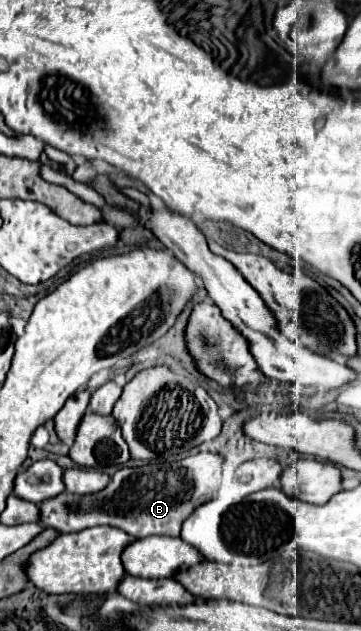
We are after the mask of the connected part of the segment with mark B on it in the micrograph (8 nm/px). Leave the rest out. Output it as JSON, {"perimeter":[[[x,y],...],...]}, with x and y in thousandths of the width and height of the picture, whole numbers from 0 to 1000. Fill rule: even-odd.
{"perimeter":[[[551,716],[474,735],[402,735],[380,742],[341,739],[307,758],[274,742],[186,742],[175,748],[186,780],[114,796],[108,824],[158,843],[224,843],[258,834],[313,834],[368,853],[407,853],[424,846],[496,849],[529,808],[579,796],[607,777],[612,739],[612,719]]]}

